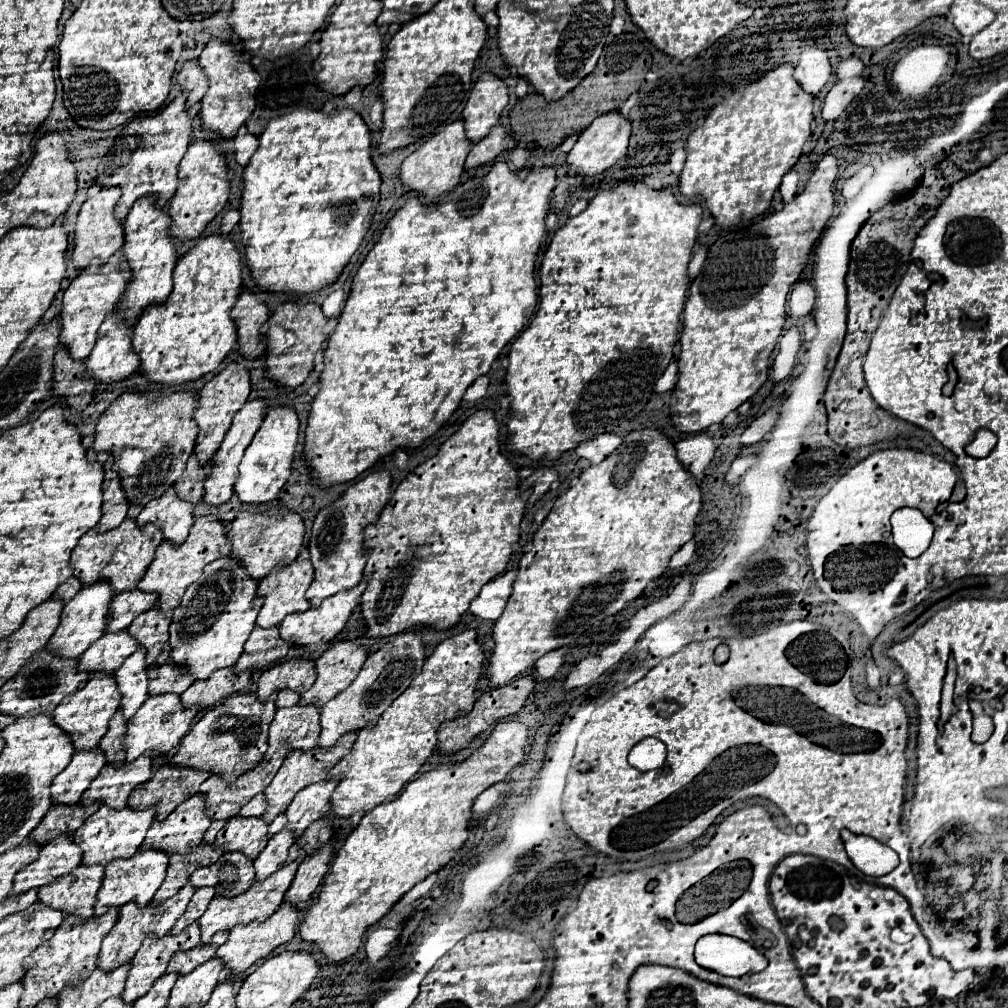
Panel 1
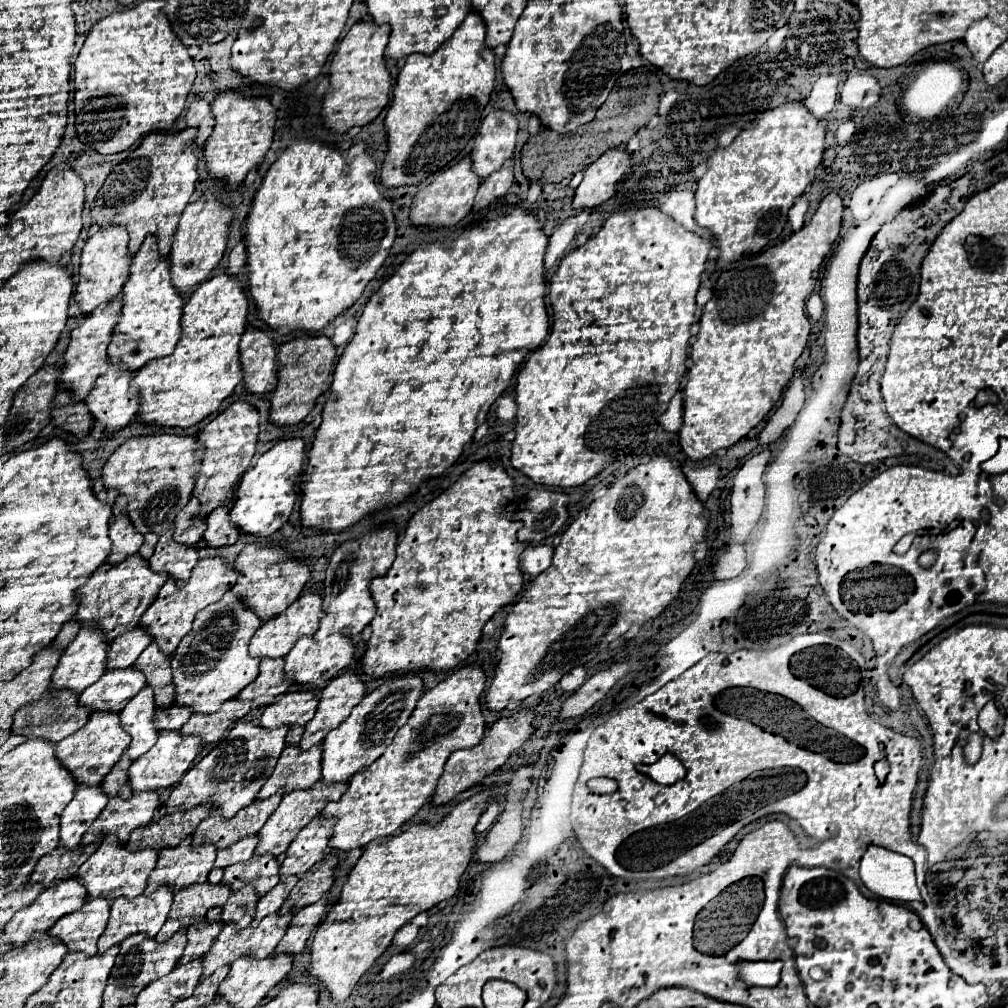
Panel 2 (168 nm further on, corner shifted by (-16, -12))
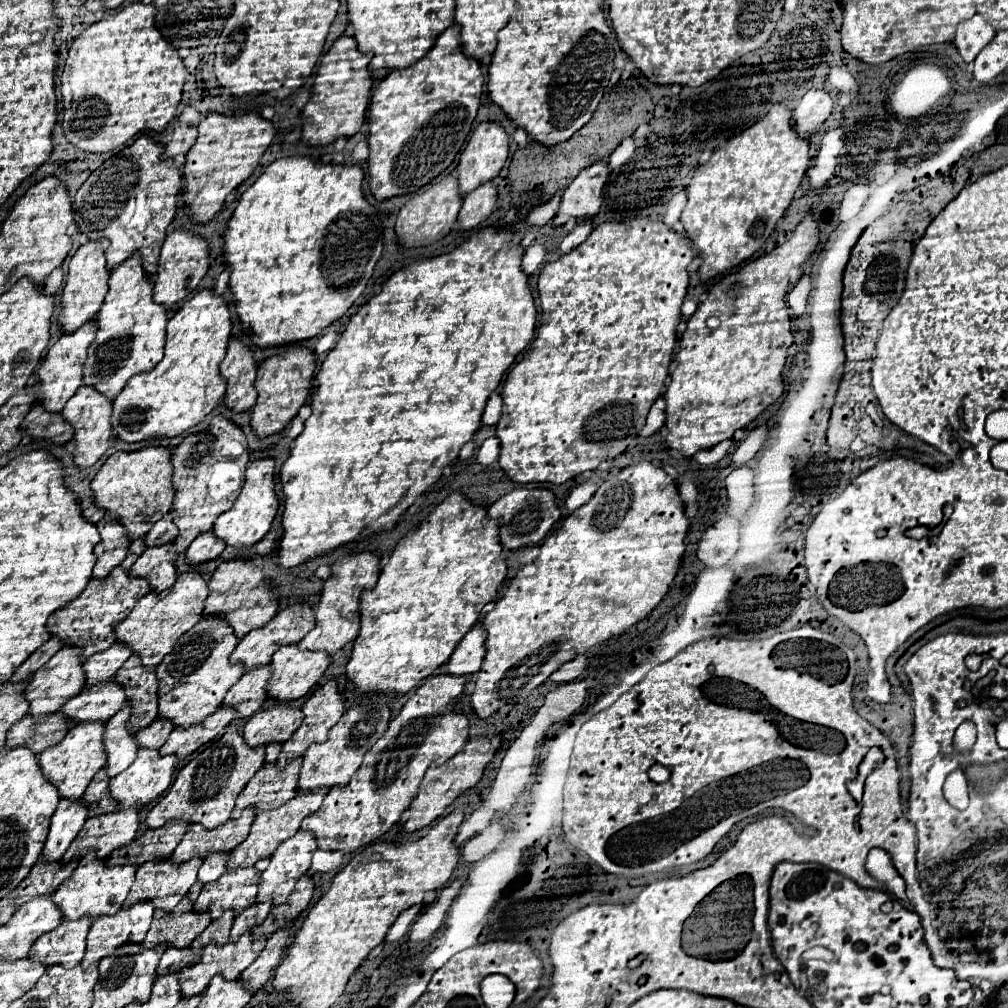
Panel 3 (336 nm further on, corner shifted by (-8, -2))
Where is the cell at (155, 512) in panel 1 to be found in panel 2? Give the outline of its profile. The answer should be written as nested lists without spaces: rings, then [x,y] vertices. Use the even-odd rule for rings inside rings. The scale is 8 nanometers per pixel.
[[[174,526],[168,528],[158,544],[154,554],[150,556],[148,564],[156,570],[156,572],[168,572],[170,576],[174,576],[178,582],[186,582],[192,568],[198,562],[198,548],[196,546],[186,546],[186,544],[178,544],[172,540],[174,534]]]

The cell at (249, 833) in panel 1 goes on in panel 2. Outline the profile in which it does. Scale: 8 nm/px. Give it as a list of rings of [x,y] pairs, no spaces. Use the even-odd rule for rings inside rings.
[[[254,854],[246,862],[226,866],[222,882],[230,884],[232,890],[242,888],[246,882],[254,882],[258,896],[262,896],[280,882],[278,870],[280,870],[280,862],[276,858],[272,858],[270,854],[262,854],[262,856]]]

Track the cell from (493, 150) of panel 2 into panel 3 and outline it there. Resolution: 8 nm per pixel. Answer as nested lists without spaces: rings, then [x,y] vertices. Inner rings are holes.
[[[482,122],[460,156],[456,174],[460,196],[470,194],[484,182],[494,180],[508,160],[508,136],[496,122]]]

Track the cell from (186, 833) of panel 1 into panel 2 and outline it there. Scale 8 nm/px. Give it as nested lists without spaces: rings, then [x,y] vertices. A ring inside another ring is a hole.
[[[186,836],[178,846],[170,846],[160,852],[158,864],[148,878],[148,892],[154,892],[160,884],[168,884],[174,892],[178,892],[188,884],[206,882],[216,860],[216,846],[196,846],[192,840],[192,836]]]

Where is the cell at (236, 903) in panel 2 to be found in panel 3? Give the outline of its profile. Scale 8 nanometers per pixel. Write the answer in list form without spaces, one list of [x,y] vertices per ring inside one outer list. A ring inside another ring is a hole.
[[[224,912],[220,916],[220,920],[212,922],[204,934],[200,934],[198,940],[192,942],[192,950],[198,950],[198,948],[204,948],[208,946],[210,942],[216,942],[216,944],[226,944],[228,942],[228,934],[230,934],[230,928],[232,928],[232,922],[234,922],[234,914],[230,912]]]

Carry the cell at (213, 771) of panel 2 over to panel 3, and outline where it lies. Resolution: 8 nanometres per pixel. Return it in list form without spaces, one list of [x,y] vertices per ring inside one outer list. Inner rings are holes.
[[[230,728],[220,740],[210,742],[204,746],[202,752],[198,752],[188,766],[184,766],[168,792],[154,804],[154,808],[146,816],[148,828],[162,828],[168,820],[180,818],[188,824],[198,822],[206,830],[222,826],[234,808],[234,802],[238,794],[244,790],[244,786],[250,782],[250,778],[262,768],[264,764],[264,746],[252,750],[250,746],[244,746],[242,734],[234,728]]]

